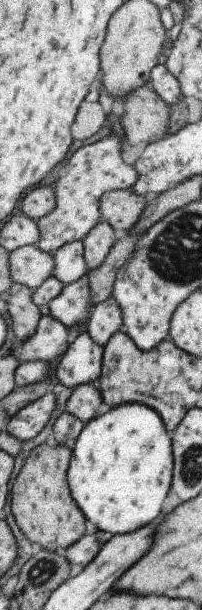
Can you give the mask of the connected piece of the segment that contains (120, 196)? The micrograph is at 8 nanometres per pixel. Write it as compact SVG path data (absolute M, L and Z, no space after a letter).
M129 189L107 191L98 200L100 218L118 235L125 234L137 222L146 201Z

